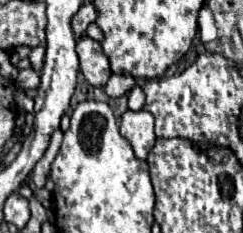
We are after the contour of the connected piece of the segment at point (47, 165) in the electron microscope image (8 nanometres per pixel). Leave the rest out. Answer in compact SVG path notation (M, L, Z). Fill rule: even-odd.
M57 129L57 131L53 133L53 137L51 137L49 149L45 151L43 159L35 165L35 169L33 169L33 173L31 173L31 179L33 179L33 183L35 183L37 189L45 187L45 181L47 181L47 175L49 175L49 169L51 169L51 163L53 163L53 159L57 157L57 153L59 153L59 149L61 149L61 139L63 139L63 133L61 133L61 129Z

